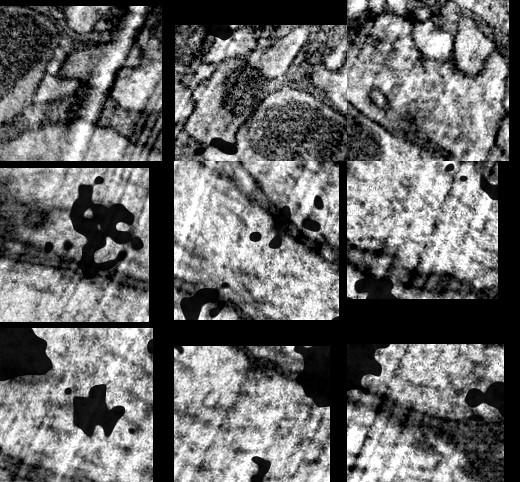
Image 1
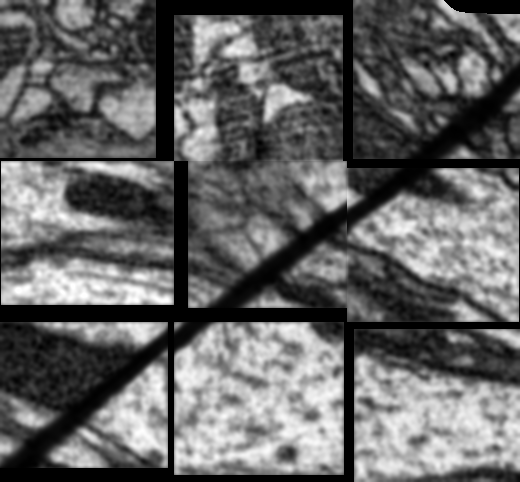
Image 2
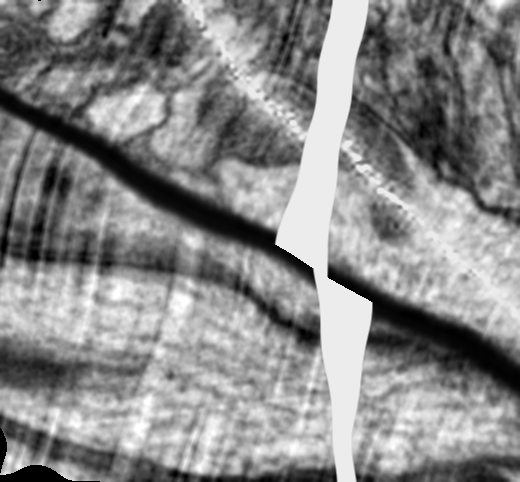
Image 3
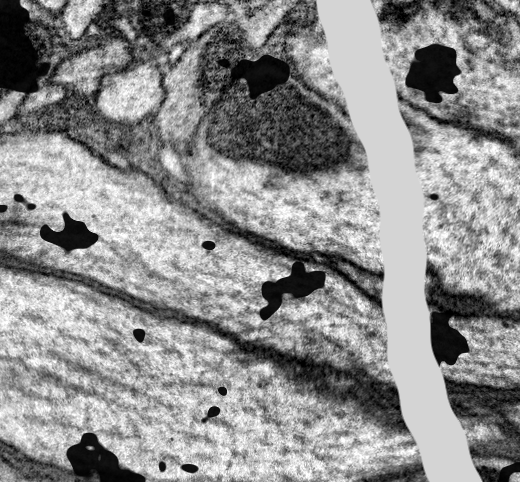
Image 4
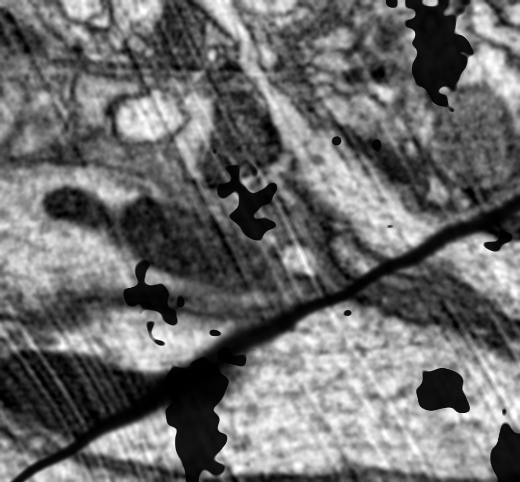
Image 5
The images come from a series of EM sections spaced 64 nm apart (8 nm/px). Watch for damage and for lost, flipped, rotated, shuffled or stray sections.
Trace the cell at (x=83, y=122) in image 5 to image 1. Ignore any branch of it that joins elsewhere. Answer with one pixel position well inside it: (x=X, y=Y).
(x=95, y=66)

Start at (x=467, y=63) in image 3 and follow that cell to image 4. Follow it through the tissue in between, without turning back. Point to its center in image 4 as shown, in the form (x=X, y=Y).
(x=519, y=46)

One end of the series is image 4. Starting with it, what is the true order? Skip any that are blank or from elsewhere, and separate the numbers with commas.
4, 1, 3, 2, 5

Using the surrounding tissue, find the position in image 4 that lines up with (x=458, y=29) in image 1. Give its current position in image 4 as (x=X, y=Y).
(x=502, y=32)

